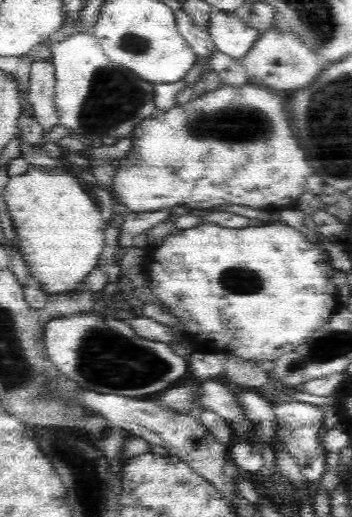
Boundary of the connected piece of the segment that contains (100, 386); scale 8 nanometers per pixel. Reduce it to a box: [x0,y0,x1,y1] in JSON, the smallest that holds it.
[43,312,189,396]

